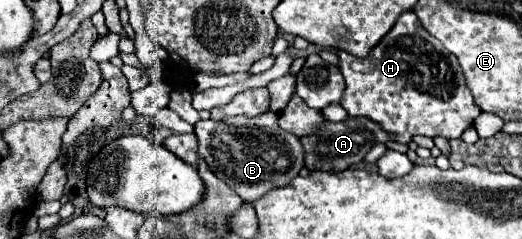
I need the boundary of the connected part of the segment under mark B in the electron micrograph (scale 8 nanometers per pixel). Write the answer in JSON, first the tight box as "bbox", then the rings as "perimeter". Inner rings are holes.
{"bbox":[195,110,305,204],"perimeter":[[[273,110],[257,118],[235,116],[221,122],[199,120],[195,124],[195,136],[199,138],[199,156],[209,164],[211,172],[229,184],[247,204],[273,188],[289,184],[305,166],[305,152],[299,138],[291,132],[281,132],[279,112]]]}

